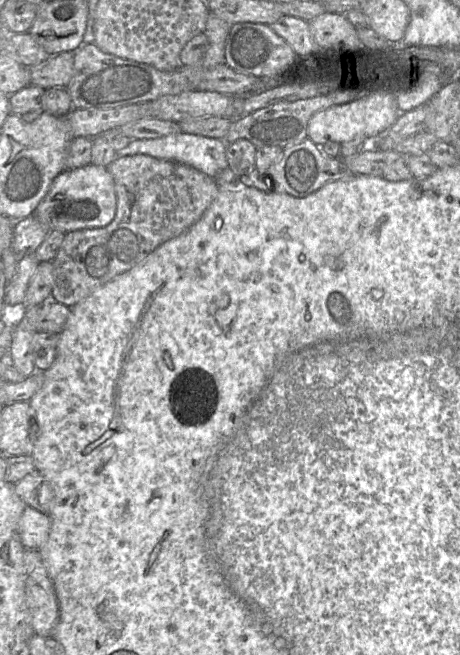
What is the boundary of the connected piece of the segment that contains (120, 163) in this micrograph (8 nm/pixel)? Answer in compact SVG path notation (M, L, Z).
M149 155L117 157L106 168L115 183L114 219L105 227L66 233L52 261L54 287L51 299L68 307L136 266L164 242L188 230L219 192L215 179L194 167Z

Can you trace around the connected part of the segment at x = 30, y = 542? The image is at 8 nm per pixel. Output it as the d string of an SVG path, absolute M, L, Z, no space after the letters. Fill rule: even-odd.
M26 506L18 523L18 535L25 549L40 549L47 541L51 528L48 514Z

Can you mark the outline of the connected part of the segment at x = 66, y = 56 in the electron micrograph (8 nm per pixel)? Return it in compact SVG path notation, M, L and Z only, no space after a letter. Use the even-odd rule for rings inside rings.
M62 52L51 56L40 65L30 68L30 84L43 89L66 88L74 69L74 52Z

